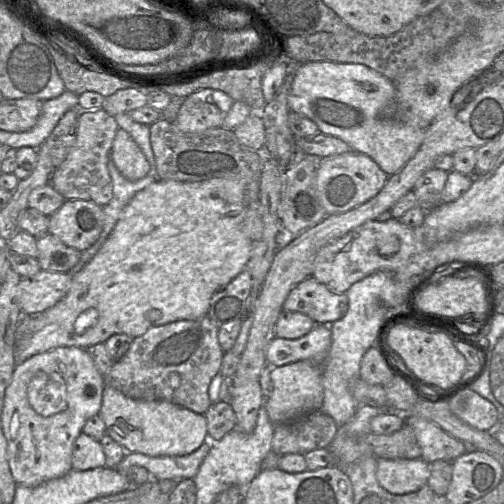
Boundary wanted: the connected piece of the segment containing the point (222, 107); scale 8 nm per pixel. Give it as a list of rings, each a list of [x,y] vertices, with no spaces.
[[[206,88],[182,100],[174,125],[184,133],[219,128],[235,101],[226,93]]]

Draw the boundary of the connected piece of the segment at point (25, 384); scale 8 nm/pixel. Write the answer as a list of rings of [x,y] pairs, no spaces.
[[[59,347],[36,354],[15,366],[5,390],[1,431],[6,442],[7,461],[16,487],[32,488],[60,478],[72,470],[72,448],[91,417],[98,415],[105,388],[104,376],[97,370],[87,349]]]

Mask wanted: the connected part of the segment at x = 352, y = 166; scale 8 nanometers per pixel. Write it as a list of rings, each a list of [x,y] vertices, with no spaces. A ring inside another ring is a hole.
[[[356,151],[322,158],[317,172],[317,197],[328,214],[346,212],[377,195],[387,175],[369,156]]]

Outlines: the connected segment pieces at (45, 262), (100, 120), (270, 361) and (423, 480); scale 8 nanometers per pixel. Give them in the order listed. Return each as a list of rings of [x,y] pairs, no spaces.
[[[47,233],[36,238],[37,260],[41,270],[68,273],[78,263],[81,252],[62,243],[57,237]]]
[[[102,108],[79,112],[75,144],[66,159],[50,177],[50,185],[65,200],[93,201],[101,207],[110,202],[113,197],[113,184],[108,162],[111,159],[111,149],[118,129],[115,118],[108,115]]]
[[[316,324],[309,333],[298,339],[274,337],[266,349],[266,364],[279,367],[297,361],[321,365],[331,346],[329,325]]]
[[[377,458],[377,481],[391,494],[403,495],[415,492],[427,484],[428,477],[428,463],[421,458]]]

